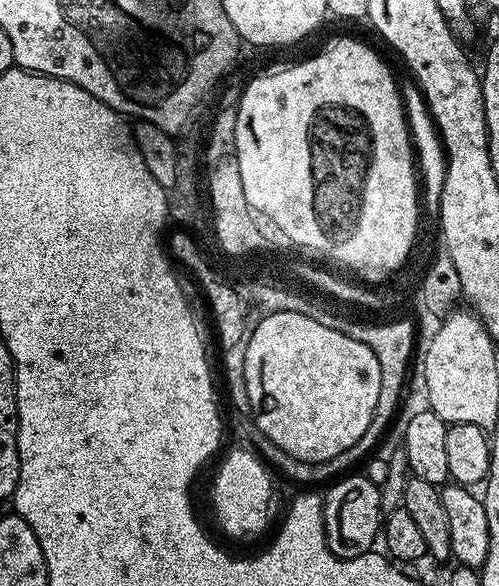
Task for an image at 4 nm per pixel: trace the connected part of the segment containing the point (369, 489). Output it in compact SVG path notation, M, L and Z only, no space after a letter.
M348 476L345 480L337 479L331 485L332 489L327 493L323 493L322 499L324 502L324 529L326 530L326 538L330 550L338 558L349 560L350 558L358 558L365 556L370 551L373 551L375 542L382 532L382 509L380 506L380 490L381 485L375 480L367 480L364 476Z

